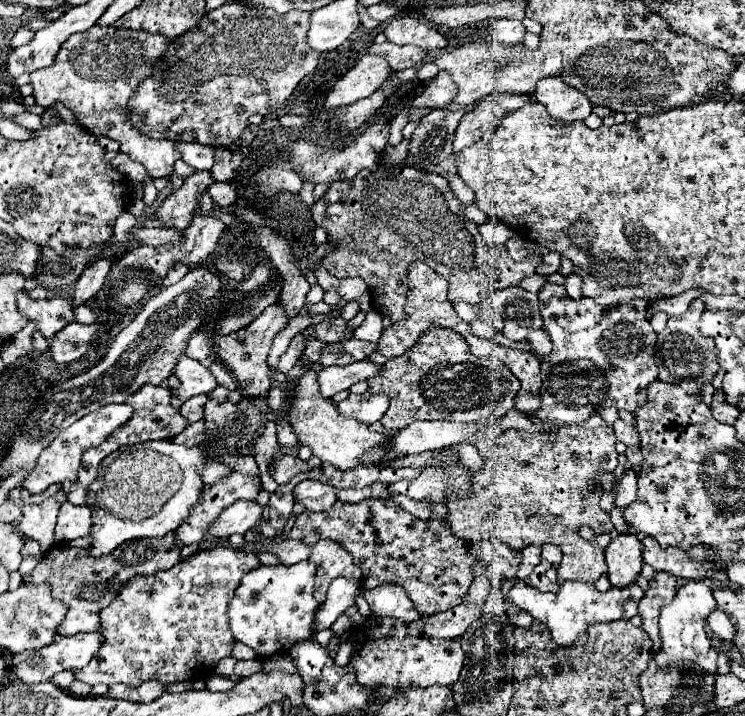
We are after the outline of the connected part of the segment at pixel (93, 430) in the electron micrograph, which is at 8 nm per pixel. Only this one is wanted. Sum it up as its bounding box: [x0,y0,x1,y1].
[23,404,133,494]

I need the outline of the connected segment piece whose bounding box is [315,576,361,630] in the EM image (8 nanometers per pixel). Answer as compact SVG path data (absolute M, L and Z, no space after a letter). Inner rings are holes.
M343 576L335 578L327 590L327 600L319 606L315 614L315 630L331 628L331 624L355 604L355 598L361 594L361 584L351 582Z

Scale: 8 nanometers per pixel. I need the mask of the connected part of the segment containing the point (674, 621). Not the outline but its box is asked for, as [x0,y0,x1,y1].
[657,580,715,668]

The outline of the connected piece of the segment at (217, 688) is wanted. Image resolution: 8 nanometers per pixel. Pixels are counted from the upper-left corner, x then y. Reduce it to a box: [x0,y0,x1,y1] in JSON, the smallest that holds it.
[205,674,235,692]

